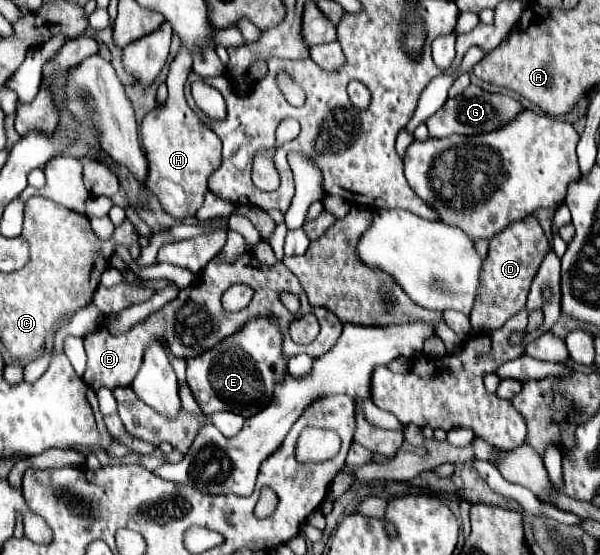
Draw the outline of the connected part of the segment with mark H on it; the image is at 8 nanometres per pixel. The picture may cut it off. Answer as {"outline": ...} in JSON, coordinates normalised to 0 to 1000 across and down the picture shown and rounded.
{"outline":[[[300,85],[297,99],[283,114],[280,132],[280,182],[270,196],[250,200],[237,218],[237,261],[243,268],[250,319],[247,341],[260,351],[277,384],[293,395],[320,391],[337,369],[337,355],[347,344],[347,319],[367,297],[370,258],[363,247],[330,214],[330,207],[313,193],[307,178],[307,150],[320,124],[320,92]]]}

